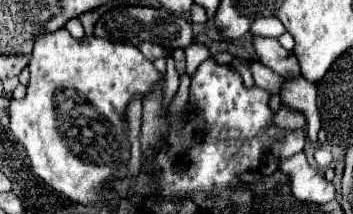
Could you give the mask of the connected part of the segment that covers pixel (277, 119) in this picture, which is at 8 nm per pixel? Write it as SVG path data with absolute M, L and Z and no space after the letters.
M282 105L278 112L275 113L272 123L276 127L280 127L280 129L286 129L286 131L298 131L298 129L304 129L306 119L304 119L304 115L292 113L290 109Z

